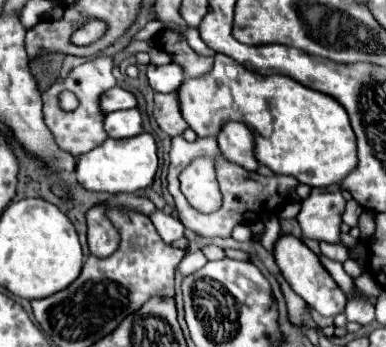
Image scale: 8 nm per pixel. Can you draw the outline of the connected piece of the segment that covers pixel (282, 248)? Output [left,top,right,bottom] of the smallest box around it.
[274,236,344,316]

